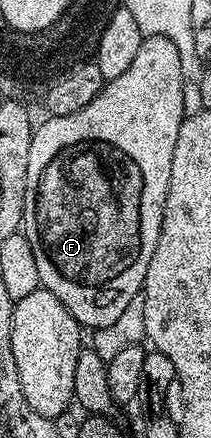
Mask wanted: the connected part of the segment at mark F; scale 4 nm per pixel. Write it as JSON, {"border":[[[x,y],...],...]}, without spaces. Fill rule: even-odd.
{"border":[[[160,34],[144,37],[141,48],[137,48],[137,57],[121,76],[110,79],[103,91],[81,112],[73,116],[60,118],[48,117],[34,127],[29,144],[29,160],[27,161],[27,179],[25,180],[25,208],[23,209],[23,225],[21,232],[33,244],[33,257],[37,260],[37,272],[42,289],[53,292],[65,308],[78,320],[80,327],[98,328],[108,326],[129,306],[129,300],[140,297],[145,272],[149,268],[149,260],[153,260],[153,252],[157,248],[157,240],[161,236],[161,220],[165,200],[169,192],[169,172],[173,168],[173,148],[177,148],[177,132],[181,128],[185,115],[183,112],[183,73],[181,72],[181,56],[177,56],[177,48],[173,48],[173,40]]]}

